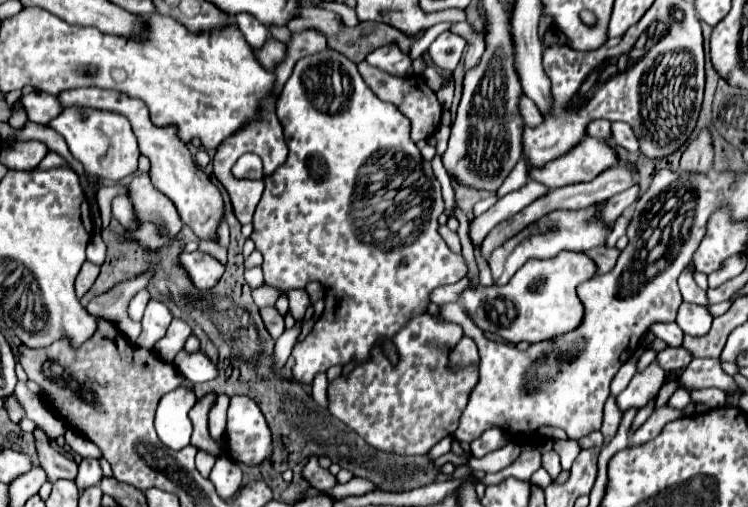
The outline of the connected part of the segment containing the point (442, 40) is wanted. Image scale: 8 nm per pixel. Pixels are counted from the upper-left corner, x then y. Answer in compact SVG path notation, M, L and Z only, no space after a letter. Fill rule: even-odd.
M443 32L431 46L429 46L429 58L437 68L443 70L455 70L459 64L463 50L465 50L465 40L457 34Z

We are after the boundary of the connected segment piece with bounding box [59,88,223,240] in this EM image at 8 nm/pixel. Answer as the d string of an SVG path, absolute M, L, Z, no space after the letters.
M77 88L77 90L67 90L67 92L59 94L59 100L61 100L63 106L91 106L91 108L111 110L111 112L119 112L119 114L127 116L127 120L131 122L133 134L137 136L139 152L143 156L147 156L149 162L151 162L149 178L151 178L153 186L173 200L173 204L175 204L175 208L179 212L183 224L191 226L193 232L201 240L209 240L209 238L217 240L217 232L215 230L217 230L217 226L219 226L219 222L223 218L223 198L221 198L221 192L211 182L211 178L203 170L199 170L199 166L193 162L191 152L177 138L175 130L153 126L153 122L149 120L147 106L141 100L129 98L127 94L121 94L117 90L97 90L97 88L81 90L81 88Z

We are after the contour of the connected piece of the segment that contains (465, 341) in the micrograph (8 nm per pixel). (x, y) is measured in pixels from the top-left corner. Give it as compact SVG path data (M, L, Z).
M469 336L461 338L461 342L453 350L451 362L455 366L467 366L471 362L479 362L479 354L477 354L477 346L475 346L473 338L469 338Z

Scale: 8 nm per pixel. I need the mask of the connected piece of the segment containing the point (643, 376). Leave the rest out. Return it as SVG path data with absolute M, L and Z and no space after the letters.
M651 362L643 372L637 372L633 376L629 386L617 396L617 404L621 406L621 410L629 408L641 410L651 400L657 398L663 382L665 382L665 370L657 362Z

